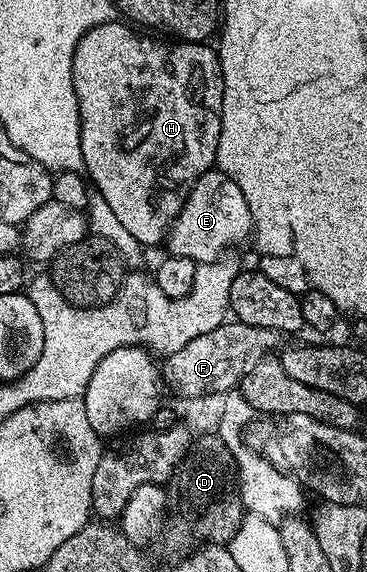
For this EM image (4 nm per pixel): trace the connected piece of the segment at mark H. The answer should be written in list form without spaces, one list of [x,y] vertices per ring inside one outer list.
[[[119,20],[107,21],[89,31],[78,43],[74,51],[74,91],[78,95],[78,111],[80,112],[80,138],[82,139],[82,155],[84,169],[89,182],[100,192],[102,200],[108,204],[113,213],[115,224],[126,227],[130,235],[136,240],[137,246],[156,245],[165,240],[168,230],[177,215],[182,211],[194,183],[206,170],[216,165],[216,148],[220,142],[220,112],[222,111],[222,95],[224,94],[224,80],[220,70],[220,58],[215,48],[211,49],[208,43],[172,43],[172,46],[163,45],[152,37],[140,38],[135,28],[127,24],[119,25]]]

